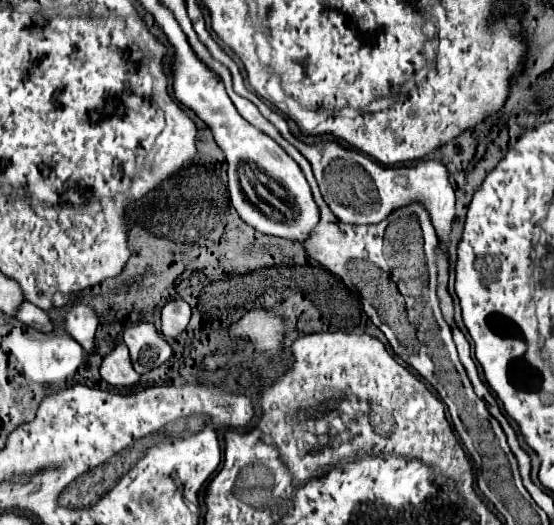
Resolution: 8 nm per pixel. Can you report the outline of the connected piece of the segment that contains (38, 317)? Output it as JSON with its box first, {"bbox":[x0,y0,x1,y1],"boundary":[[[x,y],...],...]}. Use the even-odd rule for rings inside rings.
{"bbox":[16,301,52,333],"boundary":[[[22,301],[18,305],[16,319],[22,321],[22,323],[26,323],[26,325],[30,325],[30,327],[34,327],[34,329],[38,329],[38,331],[44,331],[44,333],[52,331],[52,323],[48,319],[48,313],[42,311],[42,309],[38,309],[36,305],[30,305],[28,301]]]}

